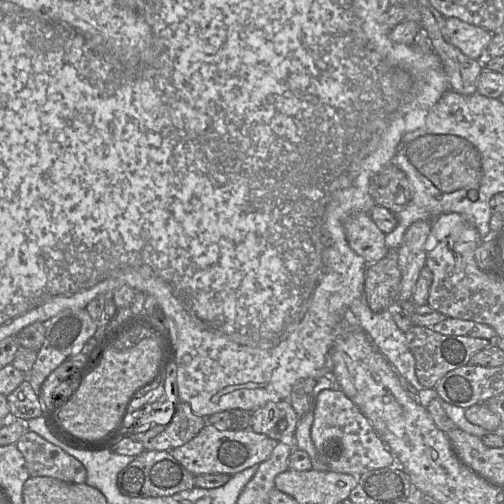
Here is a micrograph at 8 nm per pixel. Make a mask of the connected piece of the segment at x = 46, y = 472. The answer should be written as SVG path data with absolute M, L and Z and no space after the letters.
M25 432L16 442L16 446L26 460L31 477L46 476L67 483L85 483L87 471L84 465L39 434Z

